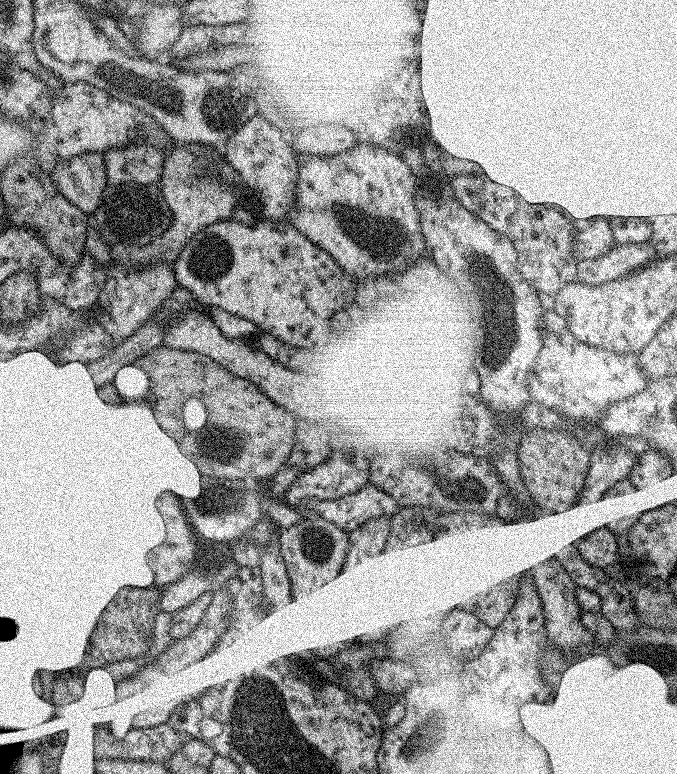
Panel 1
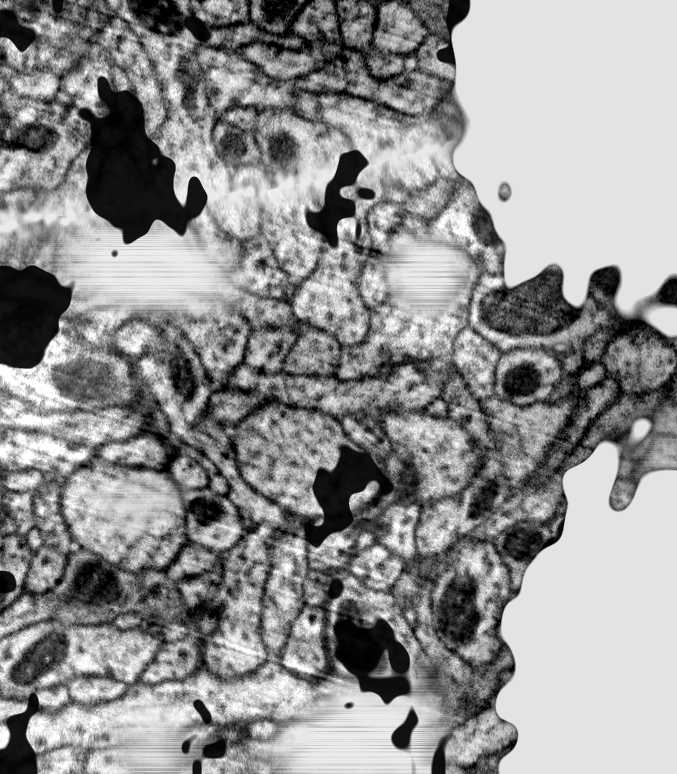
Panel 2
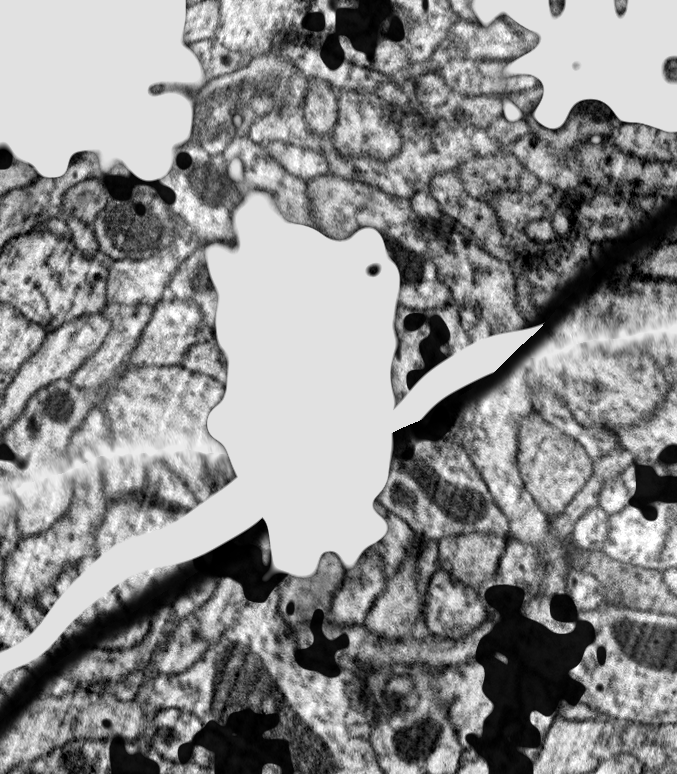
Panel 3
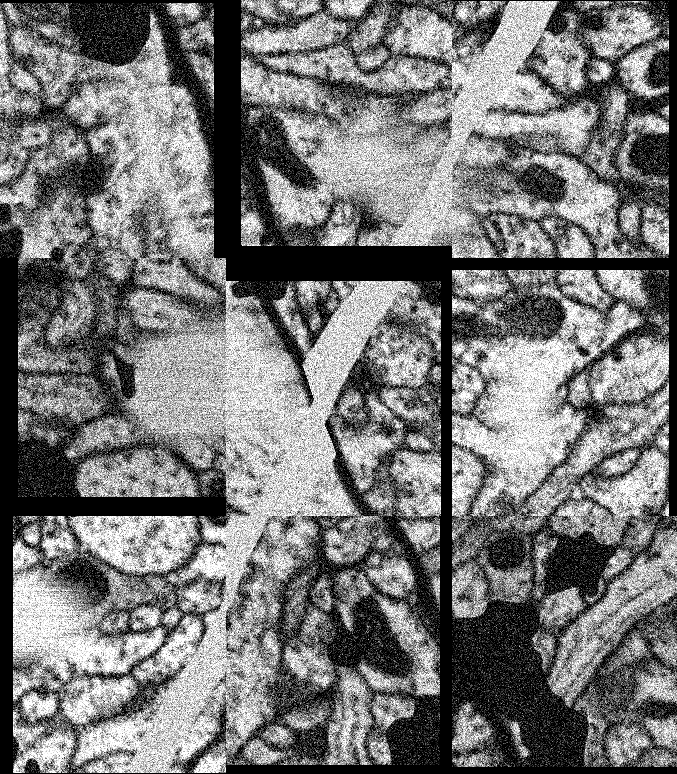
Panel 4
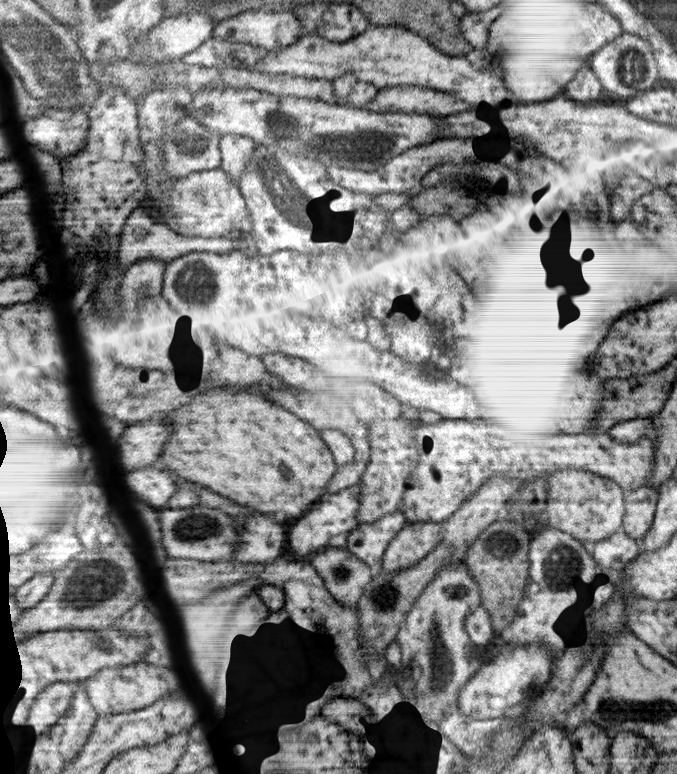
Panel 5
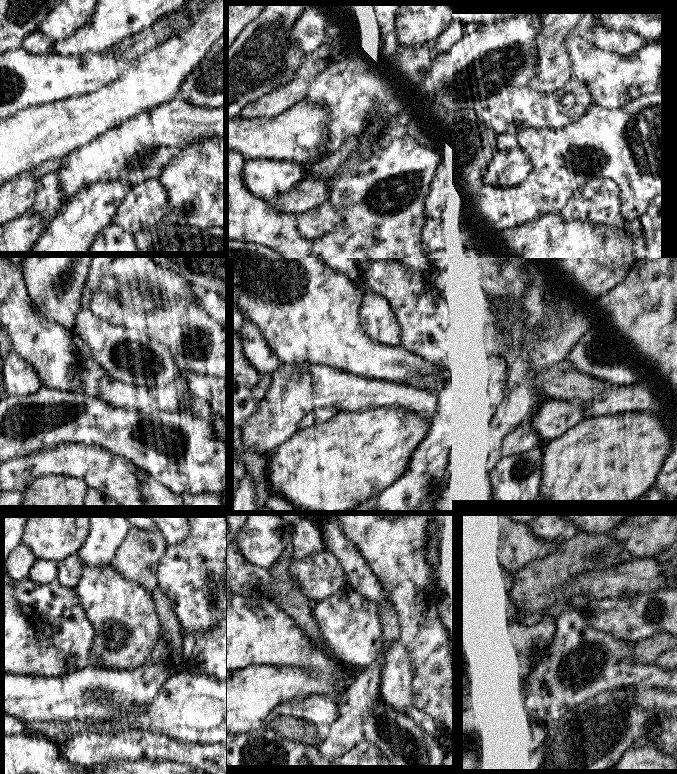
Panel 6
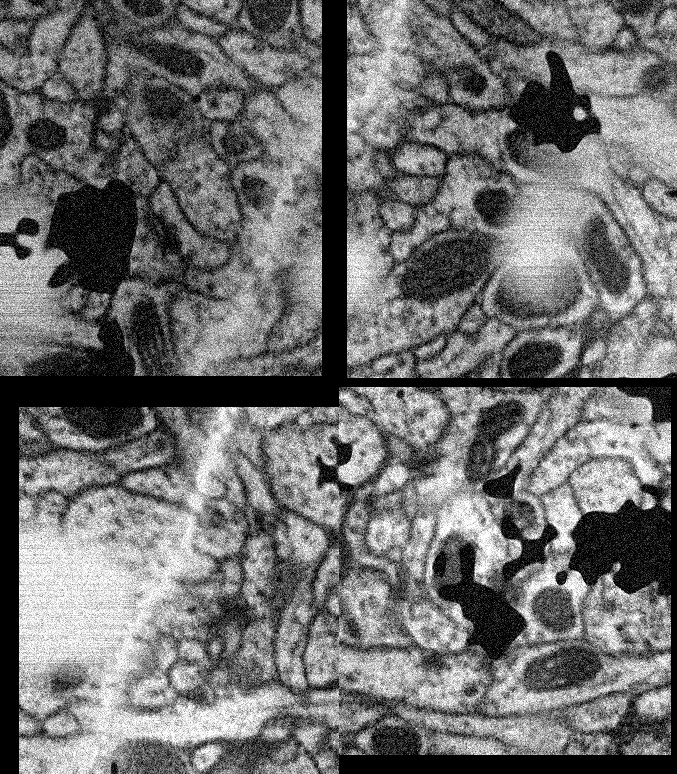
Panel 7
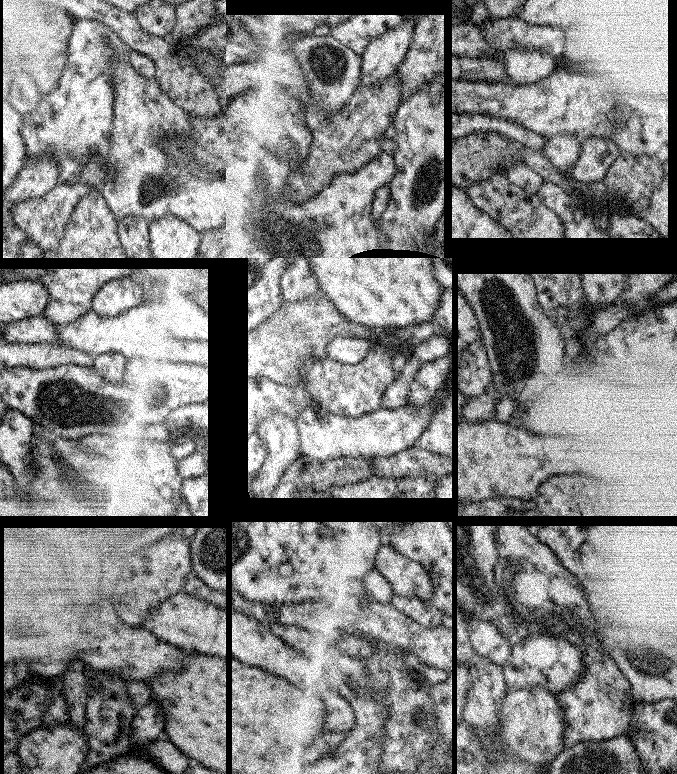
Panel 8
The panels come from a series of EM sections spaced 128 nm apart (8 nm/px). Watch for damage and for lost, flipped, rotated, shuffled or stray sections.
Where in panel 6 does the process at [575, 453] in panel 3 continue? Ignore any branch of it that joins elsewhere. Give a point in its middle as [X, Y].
[57, 525]

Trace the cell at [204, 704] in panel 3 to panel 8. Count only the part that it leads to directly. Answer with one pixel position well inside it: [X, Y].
[329, 237]

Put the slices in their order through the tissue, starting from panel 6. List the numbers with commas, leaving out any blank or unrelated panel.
6, 7, 2, 4, 5, 8, 1, 3

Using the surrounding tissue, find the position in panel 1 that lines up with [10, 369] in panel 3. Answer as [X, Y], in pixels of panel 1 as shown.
[12, 348]

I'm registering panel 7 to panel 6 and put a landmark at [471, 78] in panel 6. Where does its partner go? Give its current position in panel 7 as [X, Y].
[151, 45]

